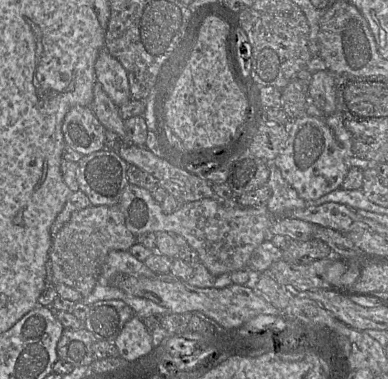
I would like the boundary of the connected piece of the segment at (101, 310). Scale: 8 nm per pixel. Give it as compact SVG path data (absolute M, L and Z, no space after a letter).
M121 300L97 301L89 306L84 328L98 340L114 342L134 311Z

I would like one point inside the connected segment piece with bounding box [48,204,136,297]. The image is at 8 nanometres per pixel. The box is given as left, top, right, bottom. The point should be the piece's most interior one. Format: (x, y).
(78, 251)

